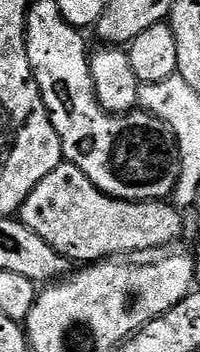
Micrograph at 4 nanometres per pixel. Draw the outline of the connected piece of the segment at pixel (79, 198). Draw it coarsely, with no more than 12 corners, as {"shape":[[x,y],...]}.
{"shape":[[64,160],[17,217],[72,263],[159,250],[167,200],[126,202]]}

